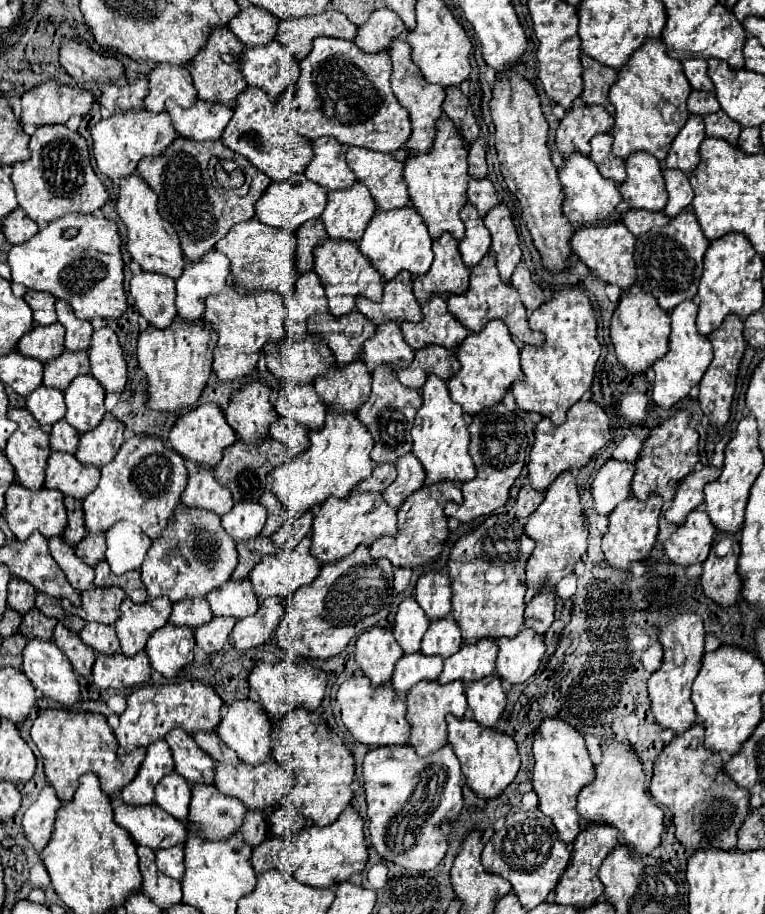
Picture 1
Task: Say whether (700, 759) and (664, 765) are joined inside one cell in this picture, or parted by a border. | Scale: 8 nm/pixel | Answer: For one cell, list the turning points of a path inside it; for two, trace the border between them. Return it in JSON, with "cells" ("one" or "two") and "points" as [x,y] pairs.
{"cells":"one","points":[[673,770]]}

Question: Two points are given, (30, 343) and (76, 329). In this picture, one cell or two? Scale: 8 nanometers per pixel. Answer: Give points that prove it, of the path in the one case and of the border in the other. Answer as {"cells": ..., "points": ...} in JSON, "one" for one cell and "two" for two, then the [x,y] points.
{"cells":"two","points":[[57,321],[59,321],[65,327],[66,330],[64,341],[65,349]]}

